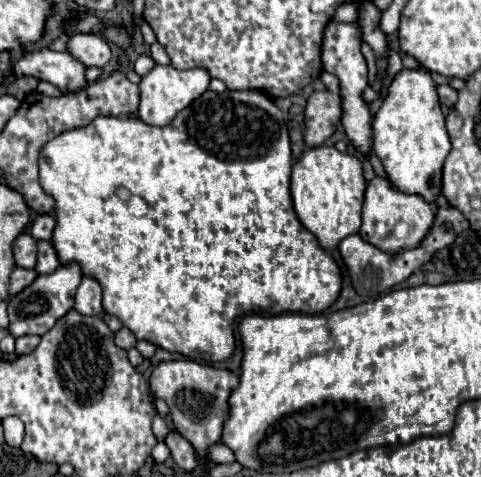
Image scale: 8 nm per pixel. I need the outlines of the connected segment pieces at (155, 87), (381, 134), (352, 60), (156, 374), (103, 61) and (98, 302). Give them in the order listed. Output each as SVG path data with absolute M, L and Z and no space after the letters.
M154 66L146 76L140 80L140 108L138 116L152 126L168 126L174 116L184 110L188 104L192 104L198 96L202 96L208 90L210 74L204 68L192 68L192 70L176 70L174 66Z
M404 68L394 78L384 104L374 116L374 152L390 182L400 192L416 194L430 206L436 206L436 198L442 192L442 166L450 152L450 138L444 126L436 86L424 68Z
M358 20L348 24L328 24L322 40L322 66L326 72L332 72L340 80L340 98L342 98L342 126L352 146L362 154L370 156L372 152L372 112L368 102L362 98L364 88L368 86L366 60L362 56L362 30Z
M170 360L156 364L150 374L150 390L154 398L166 400L176 430L204 454L210 444L220 442L224 416L228 412L228 392L236 388L238 376L224 368L212 368L196 360Z
M74 34L68 42L68 52L86 66L104 68L110 60L110 46L96 34Z
M84 276L76 292L74 308L84 316L100 316L102 310L102 288L94 278Z

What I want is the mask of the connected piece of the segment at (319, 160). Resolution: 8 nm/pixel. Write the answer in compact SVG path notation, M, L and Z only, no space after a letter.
M318 146L306 150L292 168L292 202L294 210L312 234L316 234L320 246L332 252L340 240L360 230L360 210L364 202L366 180L356 156L342 154L334 146Z

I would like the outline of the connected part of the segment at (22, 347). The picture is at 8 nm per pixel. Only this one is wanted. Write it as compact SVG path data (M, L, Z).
M22 336L16 340L16 354L22 356L22 354L30 354L40 342L40 336Z

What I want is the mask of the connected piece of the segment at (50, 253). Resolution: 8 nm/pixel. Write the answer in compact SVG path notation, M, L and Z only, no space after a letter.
M40 240L38 242L38 262L36 262L34 270L38 274L48 274L48 272L54 272L58 266L60 266L60 262L58 262L58 256L54 252L54 246L50 242Z

